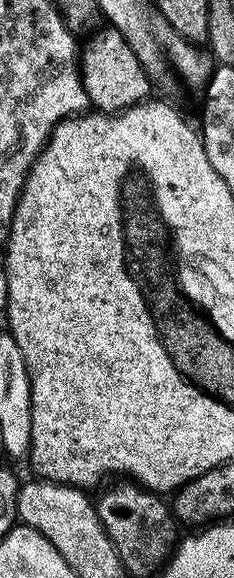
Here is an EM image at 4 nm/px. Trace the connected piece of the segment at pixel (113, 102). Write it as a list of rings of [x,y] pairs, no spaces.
[[[105,25],[105,30],[97,38],[83,43],[80,55],[80,78],[84,81],[84,90],[88,93],[88,101],[97,111],[115,113],[128,106],[145,101],[152,90],[148,83],[149,71],[138,60],[134,48],[112,25]]]

